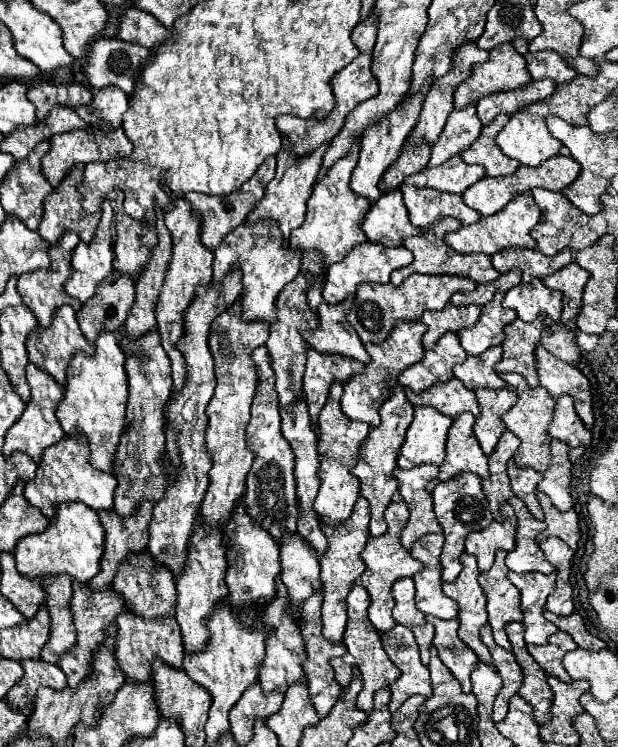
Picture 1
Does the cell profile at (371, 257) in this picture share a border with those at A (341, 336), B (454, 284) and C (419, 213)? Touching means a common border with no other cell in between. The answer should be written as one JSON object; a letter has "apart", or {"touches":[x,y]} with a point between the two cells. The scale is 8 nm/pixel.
{"A":{"touches":[337,303]},"B":{"touches":[371,283]},"C":"apart"}

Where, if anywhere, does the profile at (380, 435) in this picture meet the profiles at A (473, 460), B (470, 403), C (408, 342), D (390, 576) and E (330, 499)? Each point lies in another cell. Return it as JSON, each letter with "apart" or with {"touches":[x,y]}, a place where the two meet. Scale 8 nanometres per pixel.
{"A":"apart","B":{"touches":[408,397]},"C":{"touches":[381,406]},"D":{"touches":[385,521]},"E":{"touches":[357,462]}}

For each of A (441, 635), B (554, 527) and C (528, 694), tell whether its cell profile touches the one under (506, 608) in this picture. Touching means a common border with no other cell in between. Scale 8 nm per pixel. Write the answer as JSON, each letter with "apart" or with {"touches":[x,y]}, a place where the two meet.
{"A":"apart","B":"apart","C":{"touches":[506,632]}}

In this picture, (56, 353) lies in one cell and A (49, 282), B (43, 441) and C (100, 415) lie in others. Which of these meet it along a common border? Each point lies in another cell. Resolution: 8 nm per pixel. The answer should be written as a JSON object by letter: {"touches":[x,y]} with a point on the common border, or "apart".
{"A":{"touches":[55,315]},"B":{"touches":[47,374]},"C":{"touches":[72,358]}}

